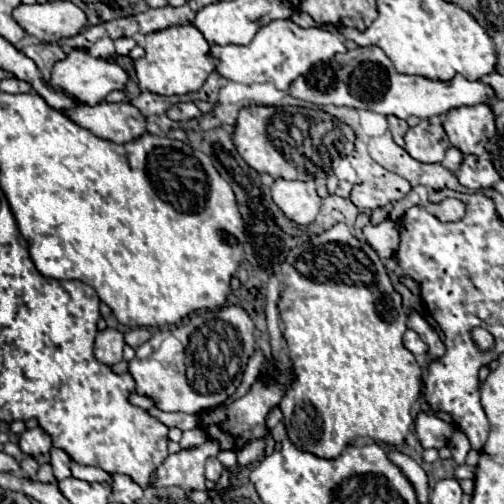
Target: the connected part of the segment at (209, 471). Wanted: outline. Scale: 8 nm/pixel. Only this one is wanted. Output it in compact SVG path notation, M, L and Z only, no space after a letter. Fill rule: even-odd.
M218 458L206 460L206 478L208 478L208 480L216 482L216 480L222 476L222 472L224 472L224 466L218 462Z

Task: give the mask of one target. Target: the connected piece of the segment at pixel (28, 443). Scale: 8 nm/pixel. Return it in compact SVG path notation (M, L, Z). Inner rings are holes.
M32 428L32 430L24 430L20 434L18 446L22 448L24 454L28 454L32 458L38 458L38 456L50 452L52 440L50 440L50 436L42 428Z

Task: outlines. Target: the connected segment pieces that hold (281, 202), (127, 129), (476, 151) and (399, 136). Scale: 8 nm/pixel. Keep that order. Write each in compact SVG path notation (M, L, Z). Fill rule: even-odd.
M282 180L272 184L272 198L278 208L296 224L308 226L316 220L322 208L322 198L316 194L314 182Z
M100 102L92 108L86 104L78 104L74 110L66 112L66 116L70 116L78 126L90 130L98 138L118 144L132 142L146 134L146 118L130 102Z
M488 104L454 108L446 114L444 130L450 144L462 154L482 156L486 142L494 136L494 112Z
M388 116L388 124L390 124L390 132L394 136L394 142L398 146L404 146L404 134L408 132L408 124L396 116Z

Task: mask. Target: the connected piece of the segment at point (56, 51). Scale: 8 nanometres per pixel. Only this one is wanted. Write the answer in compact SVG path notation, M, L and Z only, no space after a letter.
M46 42L24 46L24 48L20 48L20 52L24 56L28 56L30 60L34 60L34 64L40 68L40 72L42 72L42 76L44 76L46 82L50 80L50 72L52 72L54 62L66 58L64 50L58 44L46 44Z

